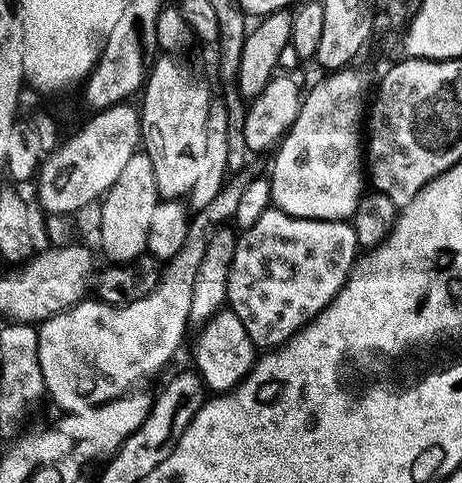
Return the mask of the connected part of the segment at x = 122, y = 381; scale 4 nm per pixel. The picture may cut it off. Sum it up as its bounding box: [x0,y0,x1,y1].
[38,296,195,415]

